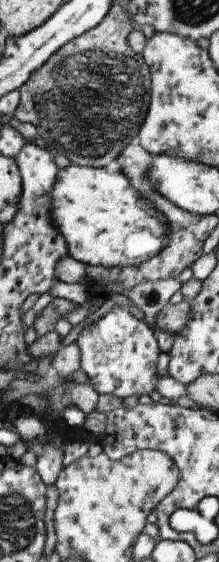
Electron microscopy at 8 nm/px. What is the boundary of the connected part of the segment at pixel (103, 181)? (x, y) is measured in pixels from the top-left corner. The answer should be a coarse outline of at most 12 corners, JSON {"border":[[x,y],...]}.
{"border":[[59,169],[51,219],[107,268],[163,249],[169,225],[123,173]]}

